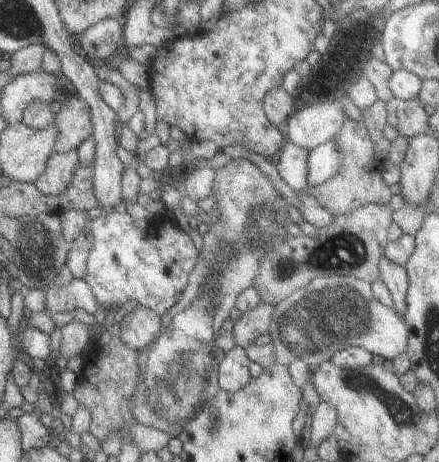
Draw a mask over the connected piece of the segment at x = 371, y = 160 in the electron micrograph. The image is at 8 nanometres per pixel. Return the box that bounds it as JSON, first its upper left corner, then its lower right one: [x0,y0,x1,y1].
[303,117,391,214]

